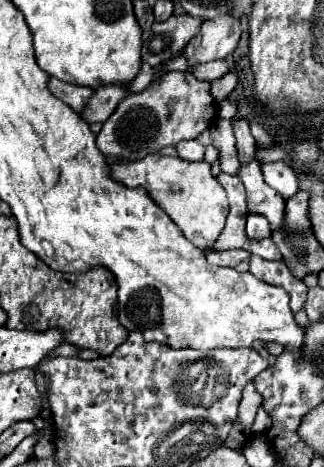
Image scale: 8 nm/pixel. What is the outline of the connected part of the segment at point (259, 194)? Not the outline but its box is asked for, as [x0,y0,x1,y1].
[238,161,284,229]

